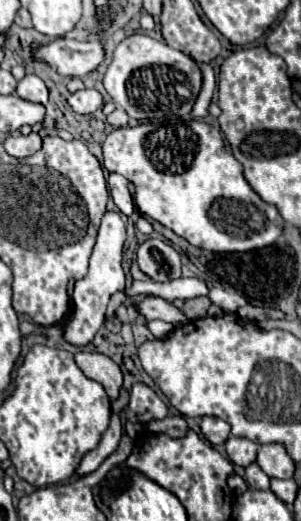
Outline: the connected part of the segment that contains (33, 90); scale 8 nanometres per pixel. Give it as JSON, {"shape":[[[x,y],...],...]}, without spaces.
{"shape":[[[26,74],[26,76],[18,82],[16,94],[18,94],[20,98],[24,98],[24,100],[40,102],[40,104],[46,104],[46,100],[48,100],[48,88],[46,88],[44,80],[38,78],[36,74]]]}

